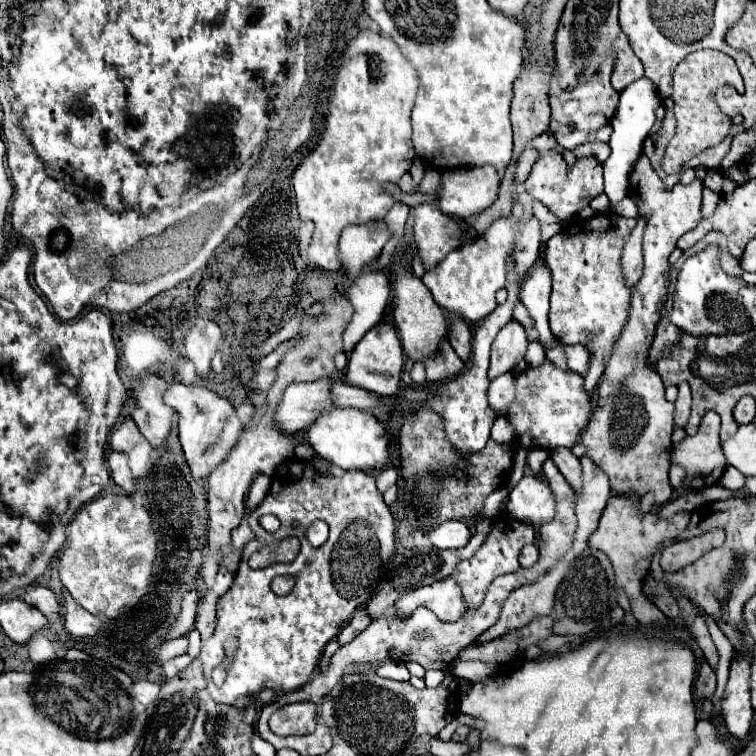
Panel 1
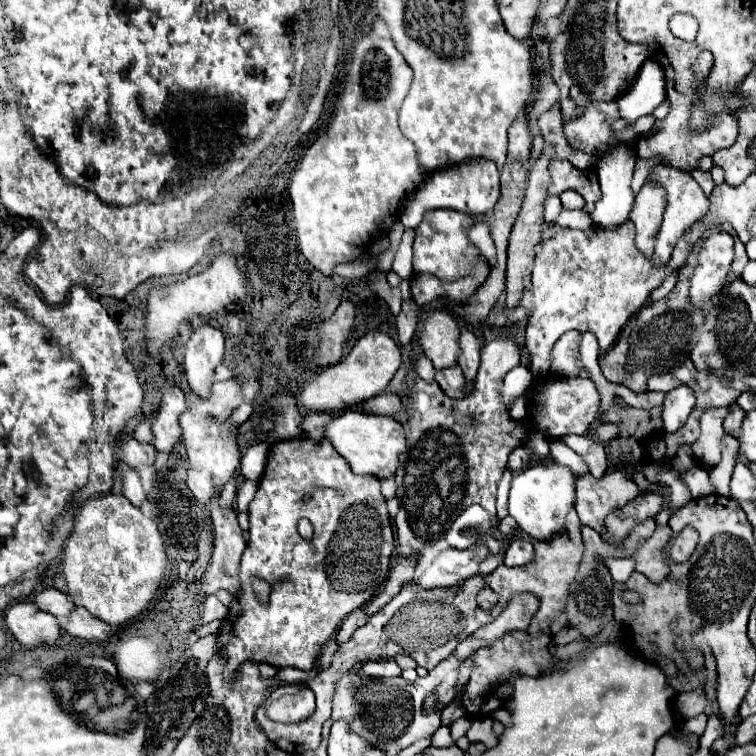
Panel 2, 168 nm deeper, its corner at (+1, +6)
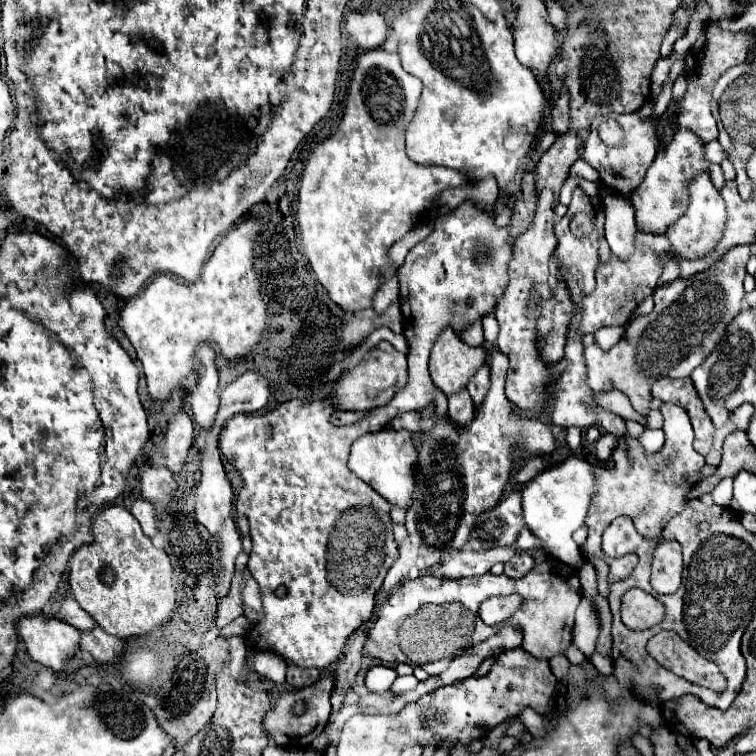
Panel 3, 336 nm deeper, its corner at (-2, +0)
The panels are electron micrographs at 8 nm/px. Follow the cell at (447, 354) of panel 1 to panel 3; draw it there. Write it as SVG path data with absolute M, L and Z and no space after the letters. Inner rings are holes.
M461 390L453 396L449 396L449 420L453 424L457 424L459 428L463 426L469 426L471 420L473 420L473 400L469 398L467 390Z

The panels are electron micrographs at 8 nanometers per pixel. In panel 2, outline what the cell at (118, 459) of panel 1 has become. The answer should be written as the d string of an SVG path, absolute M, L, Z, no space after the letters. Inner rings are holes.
M122 466L122 494L136 506L140 506L140 502L144 500L144 490L138 478L138 472L134 468Z

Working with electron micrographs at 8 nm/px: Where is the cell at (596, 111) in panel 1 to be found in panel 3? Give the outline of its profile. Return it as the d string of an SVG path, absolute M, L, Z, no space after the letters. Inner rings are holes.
M639 112L633 114L619 114L617 122L621 124L621 128L625 130L625 144L621 148L609 148L607 144L601 142L601 138L597 136L597 130L587 138L585 144L585 152L583 152L583 160L587 160L601 176L601 182L605 182L603 186L623 198L629 198L633 194L633 190L639 188L639 184L645 178L647 168L651 166L655 154L657 154L657 146L661 144L659 140L659 128L657 128L657 120L653 118L641 118Z

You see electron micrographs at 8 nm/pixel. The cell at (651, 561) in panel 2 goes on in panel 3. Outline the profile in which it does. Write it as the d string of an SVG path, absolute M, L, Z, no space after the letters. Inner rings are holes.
M679 542L659 544L655 550L655 572L651 574L651 586L659 594L673 594L683 580L683 556Z

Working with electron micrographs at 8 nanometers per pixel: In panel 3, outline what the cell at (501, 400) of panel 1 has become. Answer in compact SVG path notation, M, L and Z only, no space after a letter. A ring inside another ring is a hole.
M381 342L357 364L353 370L345 372L337 382L337 408L339 410L373 410L385 406L403 386L407 384L407 358L403 352L395 350L389 342Z

